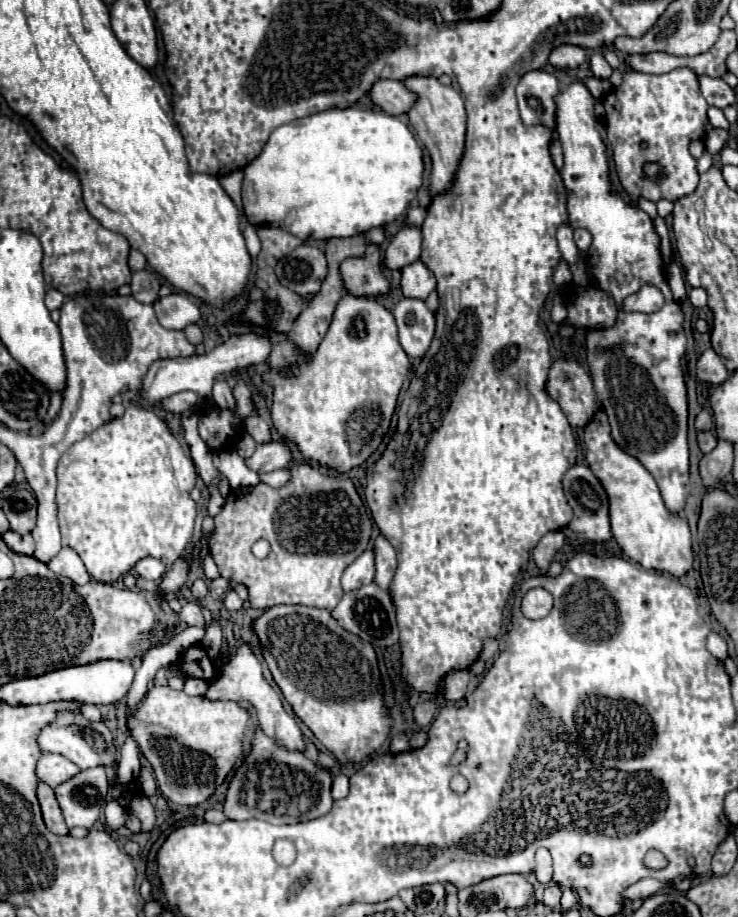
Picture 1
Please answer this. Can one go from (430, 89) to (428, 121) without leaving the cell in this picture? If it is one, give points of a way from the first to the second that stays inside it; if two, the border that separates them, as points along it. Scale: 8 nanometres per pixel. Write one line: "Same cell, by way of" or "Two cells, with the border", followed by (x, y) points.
Same cell, by way of (438, 120)

